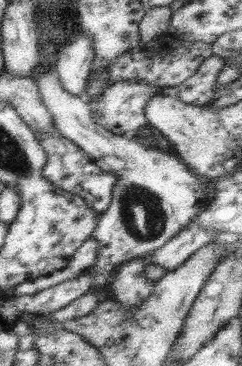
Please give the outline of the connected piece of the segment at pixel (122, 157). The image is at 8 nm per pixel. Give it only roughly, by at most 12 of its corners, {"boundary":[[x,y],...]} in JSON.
{"boundary":[[58,74],[33,79],[55,129],[119,177],[100,212],[94,290],[207,206],[176,156],[98,125]]}

